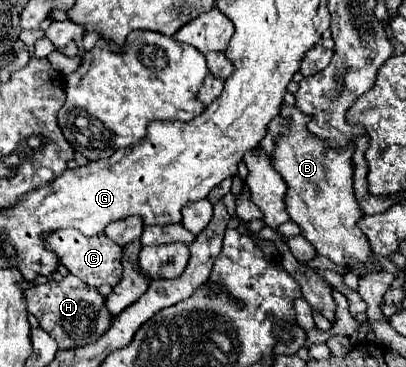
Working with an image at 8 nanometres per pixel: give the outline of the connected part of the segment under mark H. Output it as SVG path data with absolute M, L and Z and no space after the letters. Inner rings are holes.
M65 275L61 281L49 279L41 285L33 285L27 291L27 309L39 319L39 325L57 341L59 349L75 349L95 343L113 323L113 315L105 305L105 297L83 283L75 275Z

